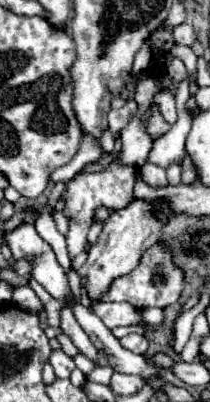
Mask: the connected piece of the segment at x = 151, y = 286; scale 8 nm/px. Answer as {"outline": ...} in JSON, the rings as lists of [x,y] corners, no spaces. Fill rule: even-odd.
{"outline":[[[152,245],[142,255],[136,271],[116,279],[116,283],[112,283],[108,295],[104,295],[102,301],[126,301],[126,303],[134,305],[136,309],[166,307],[166,305],[172,305],[178,301],[182,289],[184,289],[184,275],[180,275],[180,271],[176,271],[176,267],[172,267],[170,251],[164,251],[164,247],[160,247],[160,245]],[[156,277],[160,277],[160,283],[154,281]]]}

